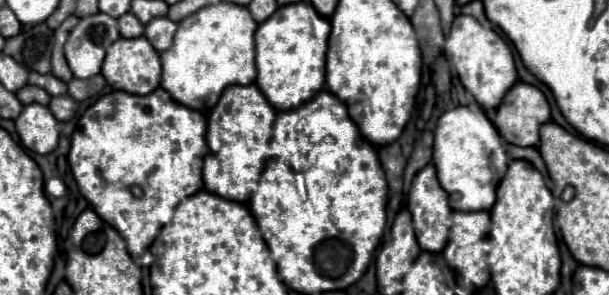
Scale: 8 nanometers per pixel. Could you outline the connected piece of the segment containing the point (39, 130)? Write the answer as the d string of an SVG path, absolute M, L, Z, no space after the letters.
M32 103L26 105L22 109L22 115L16 119L16 131L28 151L48 155L58 145L60 123L54 119L48 107Z

